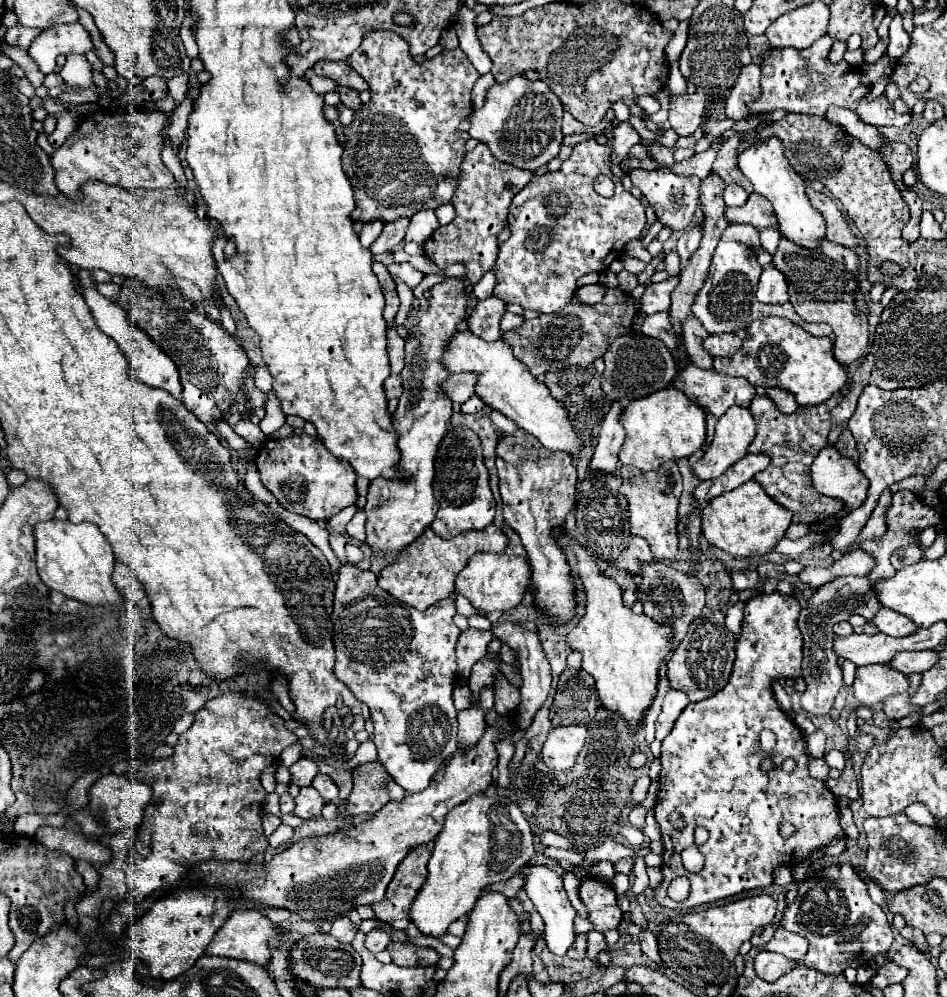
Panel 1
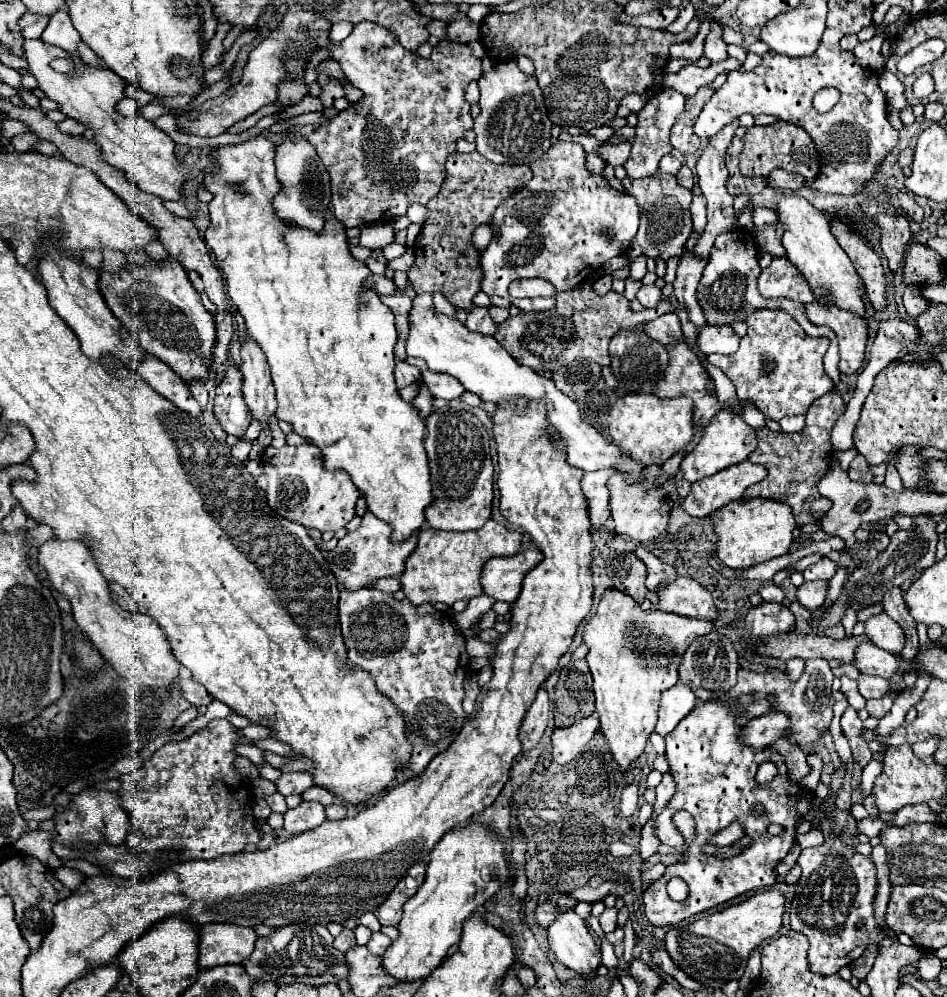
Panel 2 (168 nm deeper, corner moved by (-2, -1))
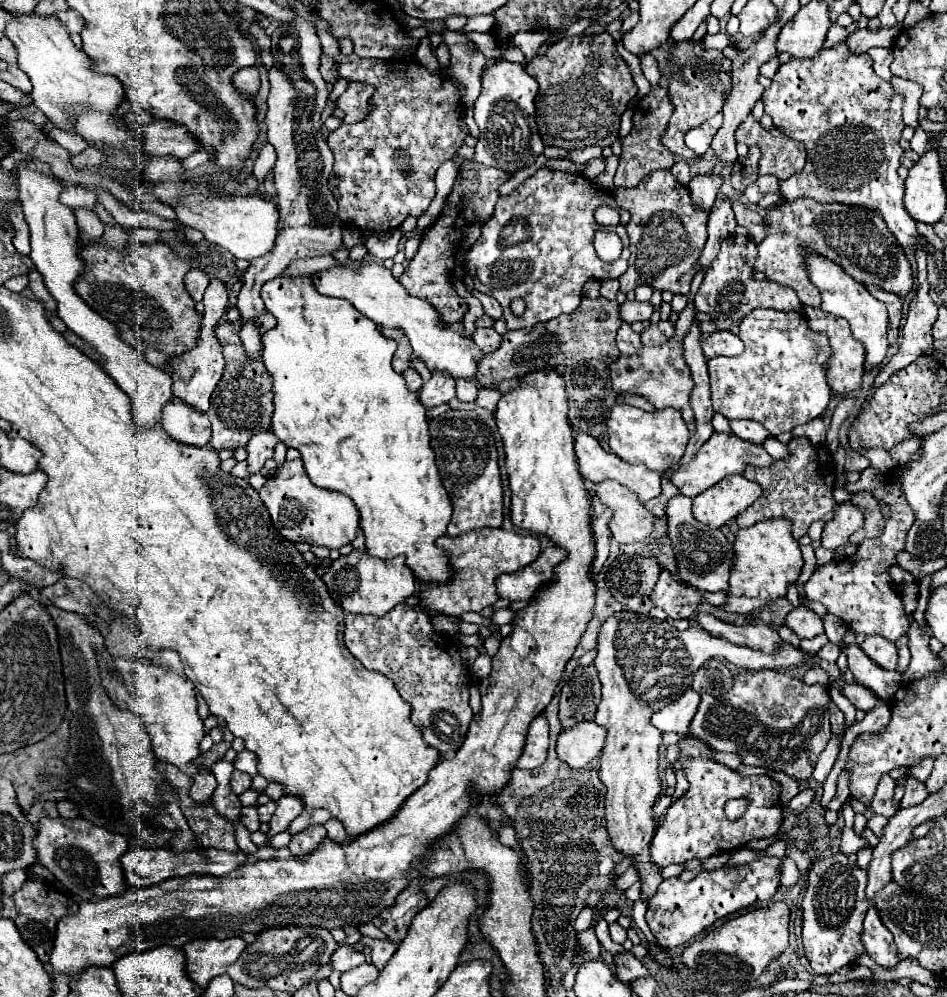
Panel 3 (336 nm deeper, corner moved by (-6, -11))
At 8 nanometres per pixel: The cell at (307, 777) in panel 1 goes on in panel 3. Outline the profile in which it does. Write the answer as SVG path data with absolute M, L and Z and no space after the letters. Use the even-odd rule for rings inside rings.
M281 797L277 801L277 809L271 817L271 831L269 831L269 837L283 831L299 813L303 811L303 805L299 805L299 797Z

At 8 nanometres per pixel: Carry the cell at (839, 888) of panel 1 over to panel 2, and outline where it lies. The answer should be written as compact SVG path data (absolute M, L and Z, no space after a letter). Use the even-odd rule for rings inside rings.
M825 837L823 845L803 849L797 861L803 869L803 875L795 885L795 899L791 903L791 927L809 939L809 953L807 953L809 969L819 975L837 973L843 965L851 963L849 953L853 949L879 943L877 939L883 937L871 911L871 897L875 897L875 865L865 855L857 853L853 847L839 841L841 839Z

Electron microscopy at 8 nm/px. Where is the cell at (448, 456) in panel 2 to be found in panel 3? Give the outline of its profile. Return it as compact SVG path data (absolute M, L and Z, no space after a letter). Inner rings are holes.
M449 409L443 415L431 419L429 427L437 469L443 487L453 503L453 517L447 527L447 535L455 537L485 527L501 527L503 489L493 431L473 409Z

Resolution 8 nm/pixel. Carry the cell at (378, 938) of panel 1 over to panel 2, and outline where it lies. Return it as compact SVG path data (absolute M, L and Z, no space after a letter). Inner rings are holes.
M381 931L379 933L373 933L371 935L371 939L369 939L369 943L367 943L367 947L375 953L375 955L383 955L383 951L385 951L385 947L389 947L391 945L391 939L387 937L387 935L383 935Z

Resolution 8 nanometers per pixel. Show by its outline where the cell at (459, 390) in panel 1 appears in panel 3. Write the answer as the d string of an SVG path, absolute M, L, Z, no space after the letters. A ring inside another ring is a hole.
M433 373L433 377L421 387L419 401L425 407L437 407L449 403L455 397L455 381L447 373Z

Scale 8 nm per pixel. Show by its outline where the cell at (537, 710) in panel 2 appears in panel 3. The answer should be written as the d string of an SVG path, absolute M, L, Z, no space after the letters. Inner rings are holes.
M543 715L535 717L529 733L527 733L527 743L523 749L523 755L517 761L519 769L535 769L543 765L547 757L547 747L549 747L549 725Z

